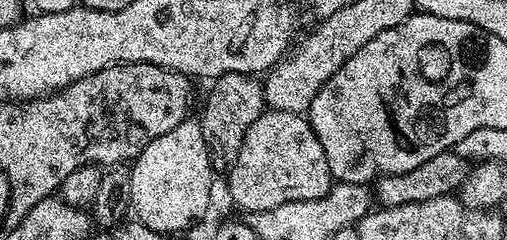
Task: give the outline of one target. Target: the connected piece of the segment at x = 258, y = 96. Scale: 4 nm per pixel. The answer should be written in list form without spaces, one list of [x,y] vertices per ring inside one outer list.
[[[225,74],[213,79],[210,95],[202,106],[202,116],[197,119],[203,130],[204,143],[210,153],[210,162],[215,171],[225,171],[233,166],[240,152],[240,144],[252,124],[264,113],[266,96],[264,82],[253,74]]]

